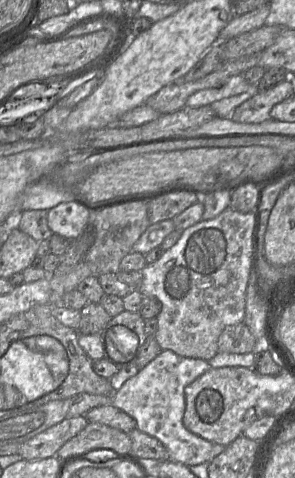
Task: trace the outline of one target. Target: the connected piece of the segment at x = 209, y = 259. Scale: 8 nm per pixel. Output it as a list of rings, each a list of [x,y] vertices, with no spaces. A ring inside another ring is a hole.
[[[228,207],[215,218],[201,220],[185,229],[174,246],[141,270],[142,282],[138,290],[144,296],[156,297],[162,305],[154,335],[162,350],[209,361],[219,352],[218,341],[225,327],[244,322],[254,231],[252,212],[240,213]]]

